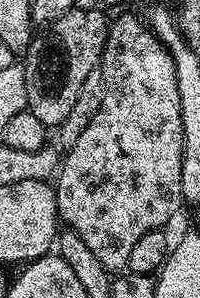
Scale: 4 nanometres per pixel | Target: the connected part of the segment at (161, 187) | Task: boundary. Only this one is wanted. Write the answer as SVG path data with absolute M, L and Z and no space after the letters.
M120 16L117 20L111 21L99 69L104 76L102 106L98 110L98 114L94 114L94 118L90 118L90 126L86 126L86 130L82 130L82 134L78 134L78 138L67 149L68 156L66 152L58 169L58 175L55 177L54 187L56 190L56 211L59 219L63 223L65 220L68 223L65 225L71 231L76 232L78 238L82 238L82 242L86 242L86 246L90 246L94 258L98 258L98 262L102 262L102 266L107 268L109 273L116 274L127 269L130 250L134 250L138 238L142 238L142 234L164 226L164 223L179 210L180 204L182 205L184 200L182 194L182 106L178 98L178 80L172 56L141 17L139 20L136 16Z

